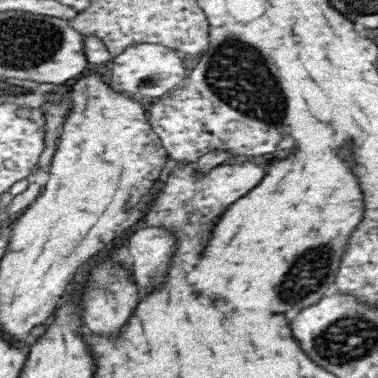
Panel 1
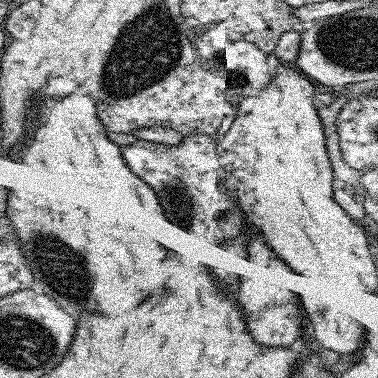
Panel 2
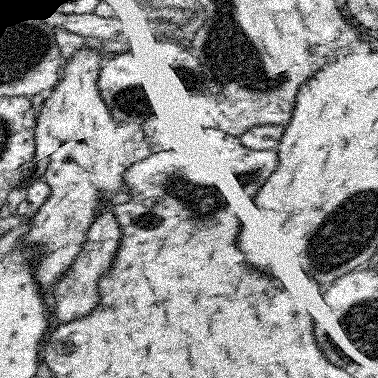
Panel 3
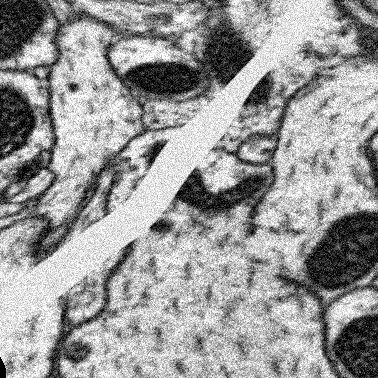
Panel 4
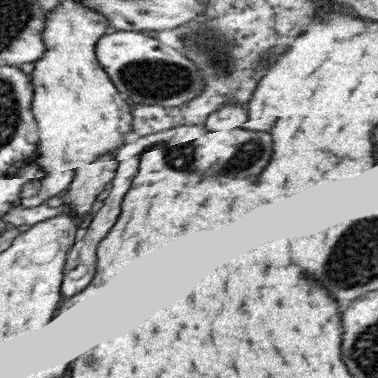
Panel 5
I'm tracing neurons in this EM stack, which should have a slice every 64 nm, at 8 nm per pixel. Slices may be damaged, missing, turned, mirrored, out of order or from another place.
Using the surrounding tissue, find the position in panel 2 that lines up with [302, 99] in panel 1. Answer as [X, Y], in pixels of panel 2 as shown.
[83, 75]

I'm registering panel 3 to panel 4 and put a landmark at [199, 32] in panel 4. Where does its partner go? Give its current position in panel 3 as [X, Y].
[201, 32]

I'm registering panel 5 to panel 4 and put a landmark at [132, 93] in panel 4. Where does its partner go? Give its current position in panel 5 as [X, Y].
[122, 95]

